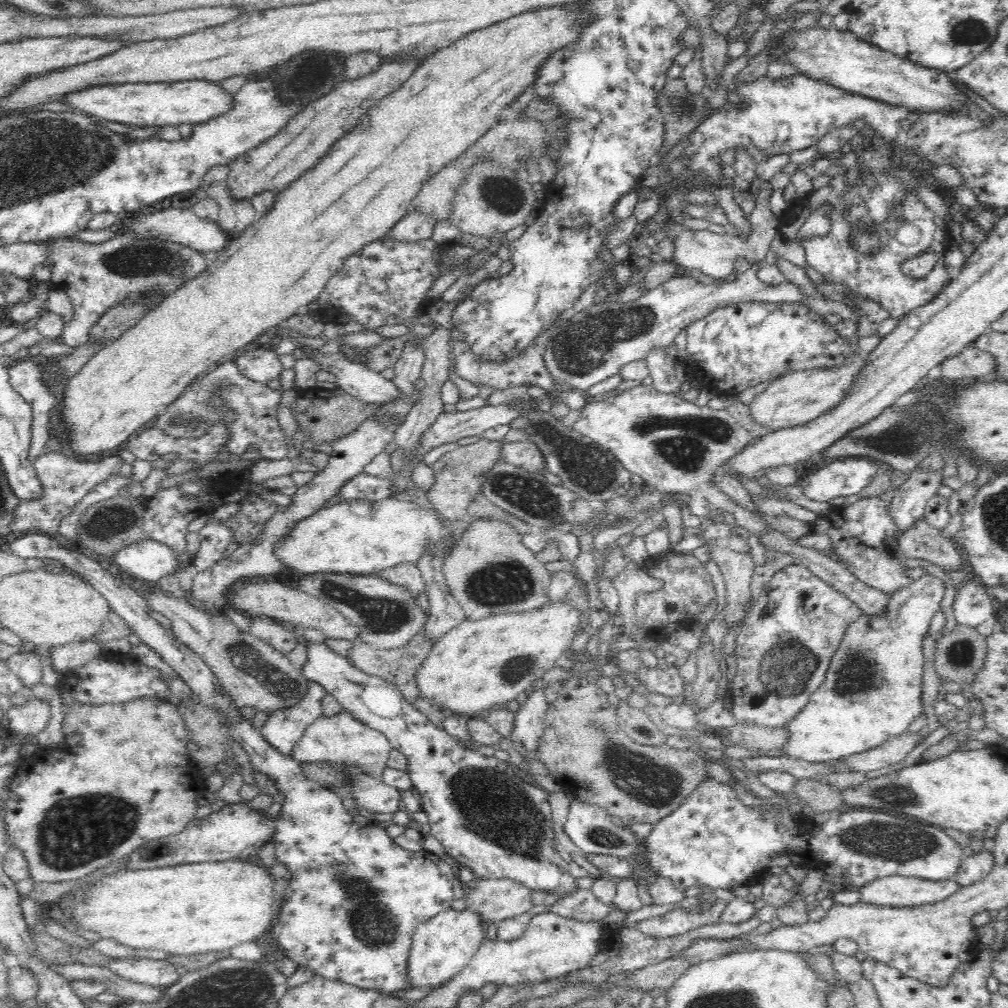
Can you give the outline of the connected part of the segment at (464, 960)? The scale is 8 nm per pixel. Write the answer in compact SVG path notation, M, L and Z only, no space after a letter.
M472 910L443 911L431 920L418 926L413 937L413 946L409 957L408 977L410 986L422 988L426 986L442 985L456 974L464 971L472 961L480 946L486 940L486 925L481 917Z

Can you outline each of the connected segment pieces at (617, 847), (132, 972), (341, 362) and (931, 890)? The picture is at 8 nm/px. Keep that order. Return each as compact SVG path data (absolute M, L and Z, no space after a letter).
M577 798L570 803L564 830L579 850L585 854L612 855L618 858L626 858L632 854L642 852L639 842L632 837L632 833L627 826L617 827L612 823L610 817L611 814L605 808Z
M112 958L106 967L122 978L150 986L171 987L180 978L177 966L167 959Z
M316 352L310 357L320 365L320 369L334 373L335 382L340 389L364 403L380 406L402 398L393 380L384 378L362 363L330 353Z
M892 876L878 878L858 890L861 902L890 907L919 906L941 902L953 896L961 887L953 879L921 880Z

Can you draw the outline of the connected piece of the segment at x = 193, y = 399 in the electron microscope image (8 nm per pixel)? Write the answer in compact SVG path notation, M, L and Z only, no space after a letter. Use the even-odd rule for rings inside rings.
M235 360L226 361L211 367L204 375L196 378L183 394L172 405L164 408L153 424L166 435L175 438L192 438L199 436L214 424L227 422L231 431L230 450L236 456L243 455L251 445L256 445L264 459L282 460L288 456L288 446L285 434L278 423L277 411L284 393L274 390L267 383L256 382L240 374ZM216 394L223 396L223 404L218 409L212 409L212 399ZM175 418L202 418L203 424L196 430L187 430L183 424L173 424Z

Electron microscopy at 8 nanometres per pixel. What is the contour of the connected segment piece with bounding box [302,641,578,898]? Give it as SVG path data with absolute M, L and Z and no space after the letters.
M306 641L307 662L303 666L303 676L309 681L319 683L343 706L348 714L366 726L380 731L390 741L391 747L402 752L409 761L405 770L411 778L414 790L421 796L421 810L429 818L431 835L437 838L457 867L467 867L474 872L475 879L510 878L533 892L544 890L561 898L578 890L574 876L570 874L568 863L562 859L554 841L554 817L549 801L550 785L538 786L528 779L522 770L510 762L496 757L482 755L473 743L458 741L444 729L435 726L428 716L412 704L410 716L400 716L405 696L395 686L378 676L362 672L341 654L332 651L325 643Z

